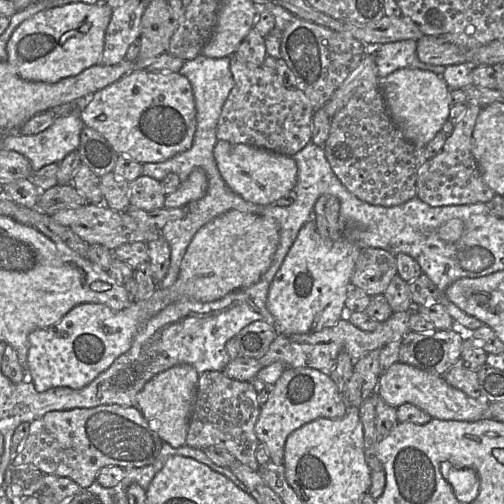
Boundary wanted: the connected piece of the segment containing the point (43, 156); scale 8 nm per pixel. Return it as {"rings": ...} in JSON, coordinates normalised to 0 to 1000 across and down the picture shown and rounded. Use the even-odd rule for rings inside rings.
{"rings":[[[151,216],[113,232],[99,252],[65,268],[6,270],[2,294],[50,310],[67,343],[91,327],[119,323],[137,304],[157,294],[159,266],[169,250],[161,220]]]}

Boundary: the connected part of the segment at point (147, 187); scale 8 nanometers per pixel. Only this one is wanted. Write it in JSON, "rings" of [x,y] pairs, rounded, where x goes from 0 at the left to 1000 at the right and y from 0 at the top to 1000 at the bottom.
{"rings":[[[280,347],[258,361],[256,395],[262,411],[290,419],[325,411],[327,379],[317,359]]]}

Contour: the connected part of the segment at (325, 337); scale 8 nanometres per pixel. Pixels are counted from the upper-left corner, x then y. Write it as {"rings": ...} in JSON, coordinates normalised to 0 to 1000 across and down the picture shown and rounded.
{"rings":[[[815,615],[780,621],[774,631],[754,641],[738,659],[718,657],[692,635],[675,633],[663,647],[633,659],[613,663],[581,663],[565,667],[552,663],[536,685],[530,700],[514,714],[520,728],[544,718],[556,718],[567,730],[623,730],[645,742],[655,742],[669,708],[677,698],[688,698],[700,716],[742,692],[756,692],[780,677],[798,677],[813,657],[812,633]]]}

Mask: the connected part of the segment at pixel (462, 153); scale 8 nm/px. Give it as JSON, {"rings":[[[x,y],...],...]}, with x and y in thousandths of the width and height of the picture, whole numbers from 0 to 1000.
{"rings":[[[929,204],[925,222],[887,272],[877,298],[847,317],[829,341],[827,383],[835,399],[859,411],[968,403],[984,383],[958,359],[937,306],[937,268],[956,212]]]}

